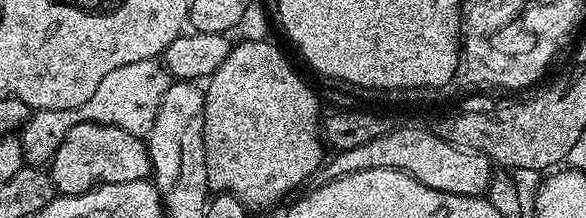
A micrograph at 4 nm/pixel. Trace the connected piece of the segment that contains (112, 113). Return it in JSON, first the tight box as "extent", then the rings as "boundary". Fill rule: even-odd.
{"extent":[21,59,173,167],"boundary":[[[152,59],[142,61],[141,63],[129,63],[125,67],[117,67],[115,71],[109,71],[109,75],[105,75],[105,79],[101,79],[101,83],[97,86],[97,91],[93,91],[93,95],[89,95],[89,99],[81,107],[76,109],[37,109],[32,112],[27,119],[27,124],[21,130],[23,138],[23,159],[28,166],[43,167],[51,160],[51,156],[57,151],[57,147],[61,147],[61,139],[65,139],[65,135],[73,127],[77,127],[77,123],[82,121],[95,121],[98,125],[112,125],[113,127],[121,127],[125,131],[129,131],[135,137],[146,138],[157,119],[158,109],[161,107],[162,97],[172,85],[173,78],[158,60]]]}

